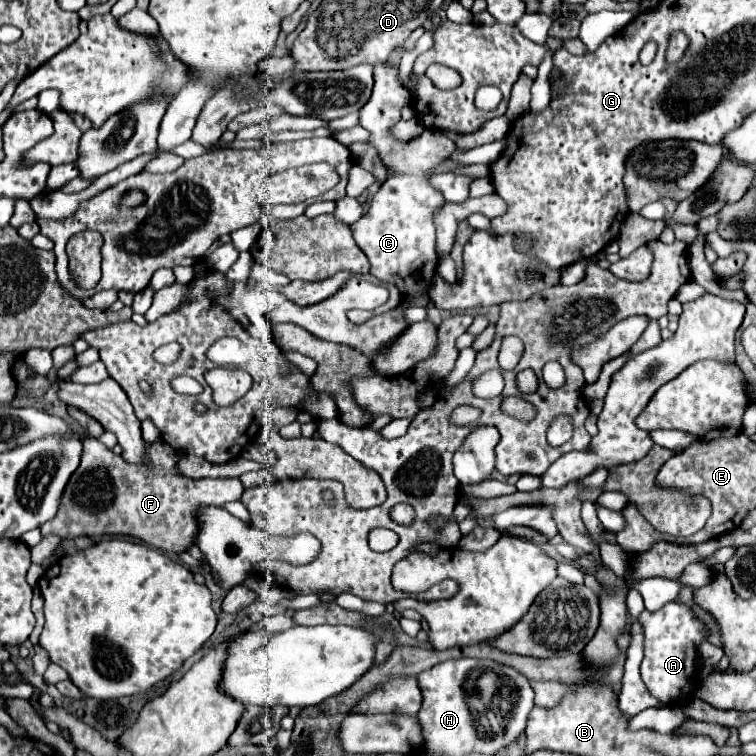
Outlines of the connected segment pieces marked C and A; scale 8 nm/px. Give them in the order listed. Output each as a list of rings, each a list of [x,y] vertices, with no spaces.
[[[388,61],[374,63],[374,91],[370,101],[360,111],[360,125],[370,133],[370,145],[378,151],[384,167],[388,167],[392,173],[374,195],[370,209],[352,225],[354,239],[370,261],[370,273],[380,281],[400,285],[398,289],[402,291],[404,303],[410,303],[416,295],[420,295],[416,291],[426,293],[436,275],[438,253],[434,213],[446,203],[446,199],[428,181],[432,171],[450,159],[456,149],[448,137],[430,128],[408,143],[396,141],[390,135],[390,129],[400,121],[401,111],[409,103],[410,93],[398,81],[398,65]]]
[[[666,603],[658,611],[644,609],[638,615],[638,623],[644,631],[644,661],[642,661],[642,681],[646,683],[652,697],[662,705],[678,705],[696,689],[696,657],[698,645],[706,641],[706,627],[696,615],[682,603]]]

